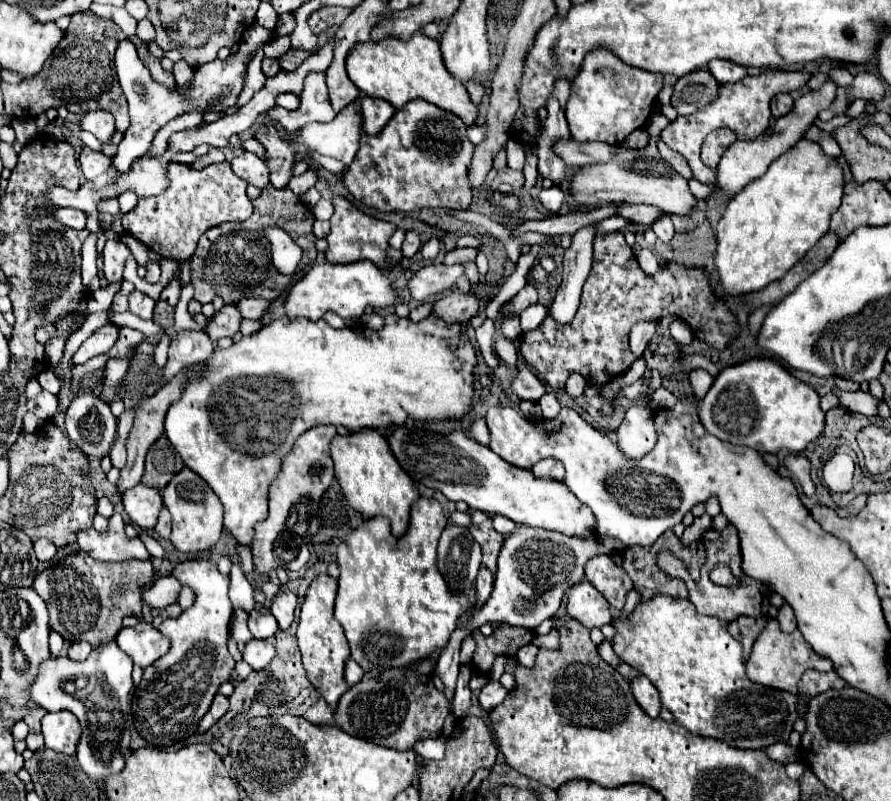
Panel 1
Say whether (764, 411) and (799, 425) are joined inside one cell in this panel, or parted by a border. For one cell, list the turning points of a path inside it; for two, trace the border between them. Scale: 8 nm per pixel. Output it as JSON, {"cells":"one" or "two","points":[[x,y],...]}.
{"cells":"one","points":[[786,420],[799,427]]}

